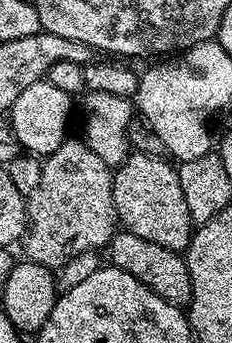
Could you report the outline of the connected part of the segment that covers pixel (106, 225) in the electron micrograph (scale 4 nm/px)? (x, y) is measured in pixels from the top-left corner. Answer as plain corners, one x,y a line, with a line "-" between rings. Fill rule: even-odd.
67,138
51,156
42,160
40,186
28,197
28,223
24,245
25,259
51,270
61,270
70,259
85,252
105,249
114,233
119,231
120,221
112,198
114,177
110,167
81,139

